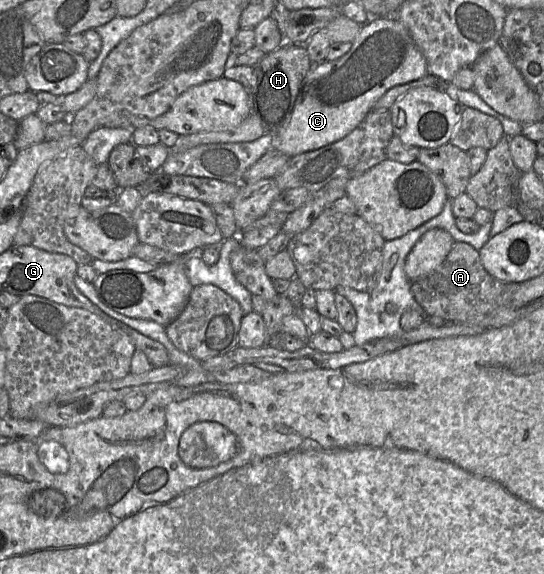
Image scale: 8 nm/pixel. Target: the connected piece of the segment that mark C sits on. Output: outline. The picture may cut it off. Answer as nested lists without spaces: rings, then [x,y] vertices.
[[[371,17],[362,25],[351,49],[335,61],[313,64],[303,79],[289,123],[275,136],[275,148],[288,157],[317,150],[343,139],[374,109],[375,103],[391,88],[424,78],[428,74],[425,58],[407,29],[395,17]]]

